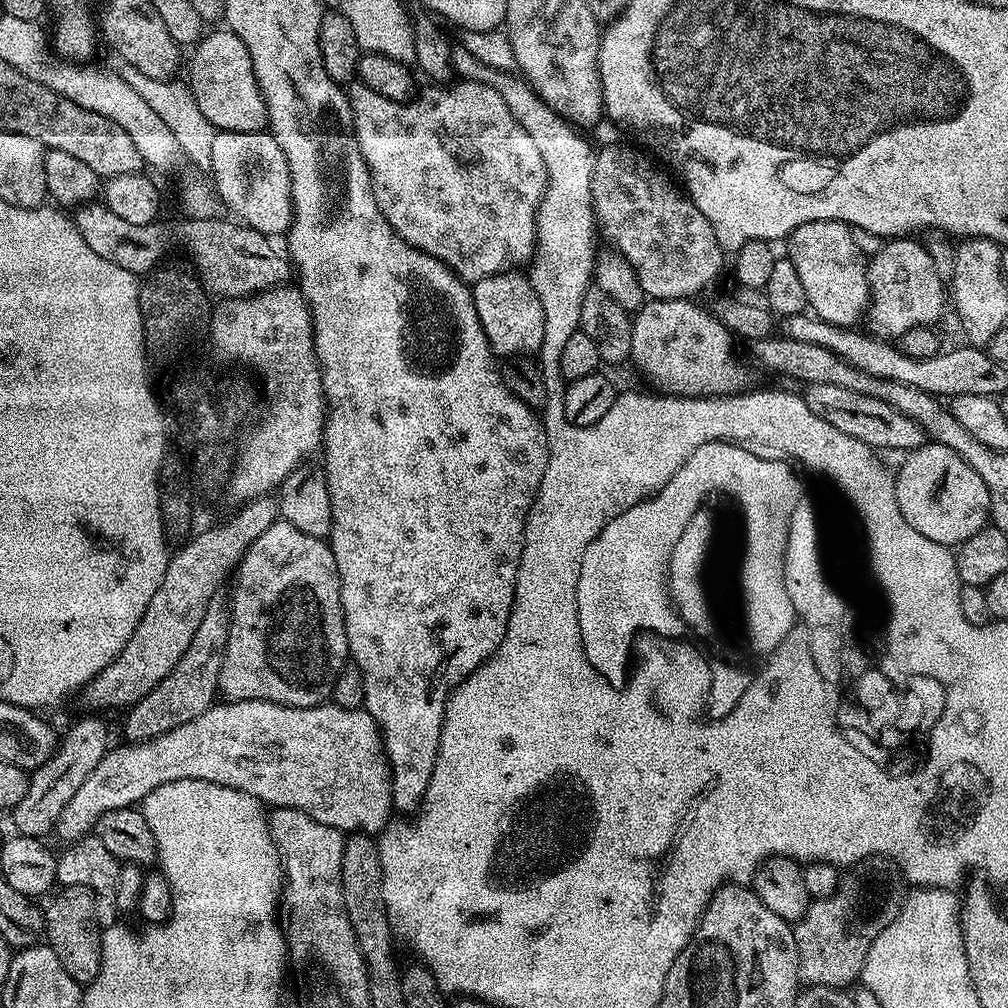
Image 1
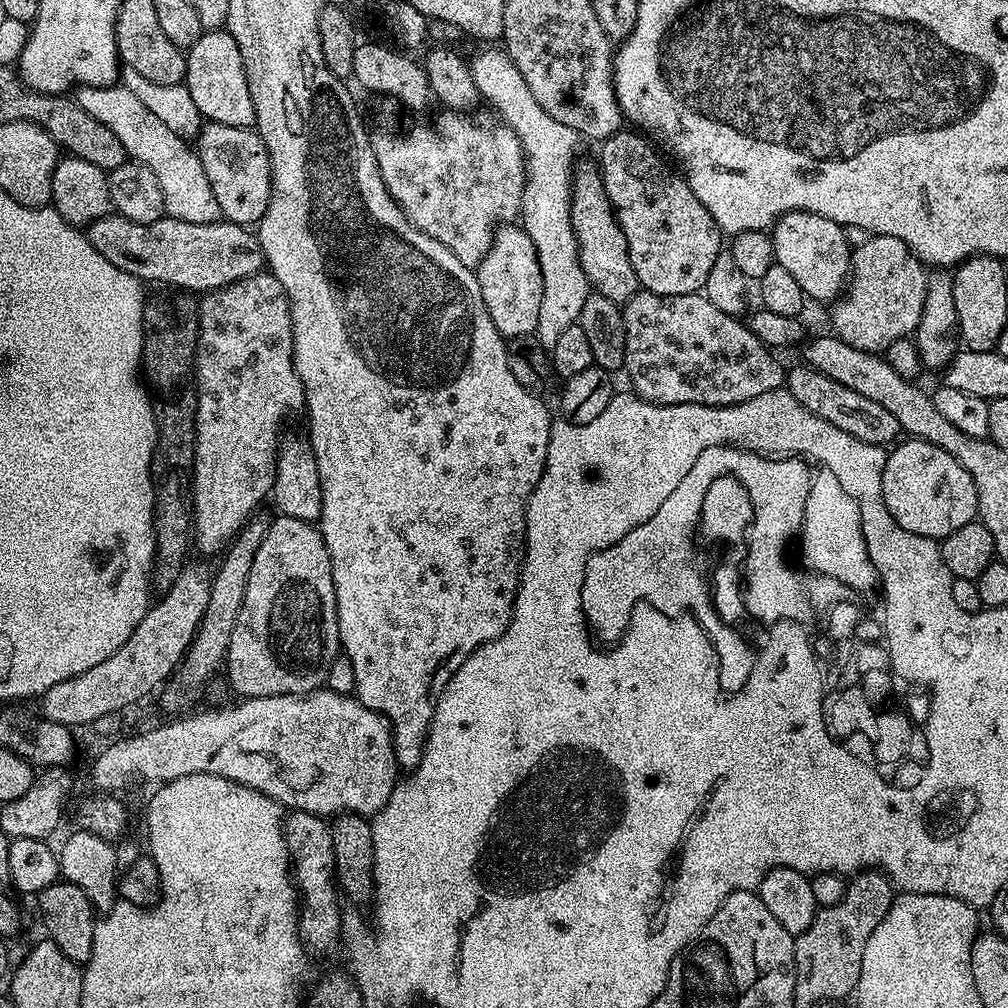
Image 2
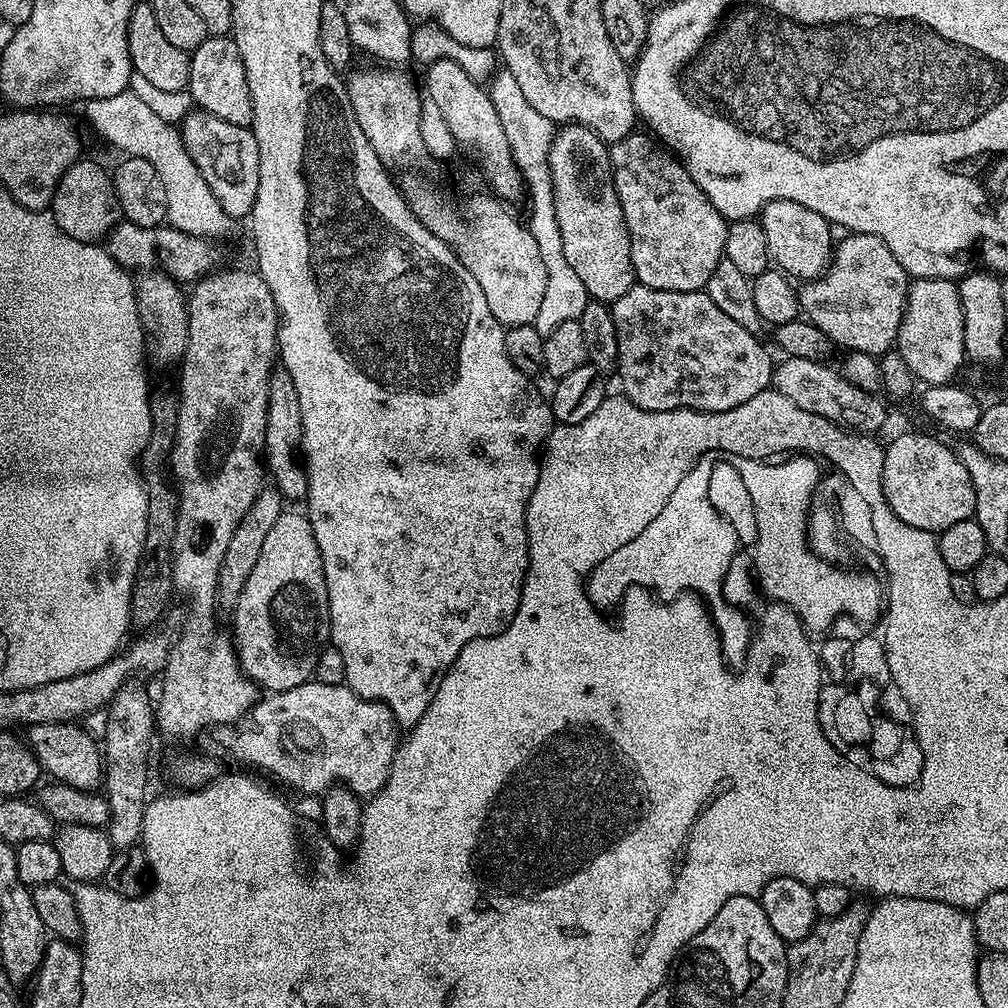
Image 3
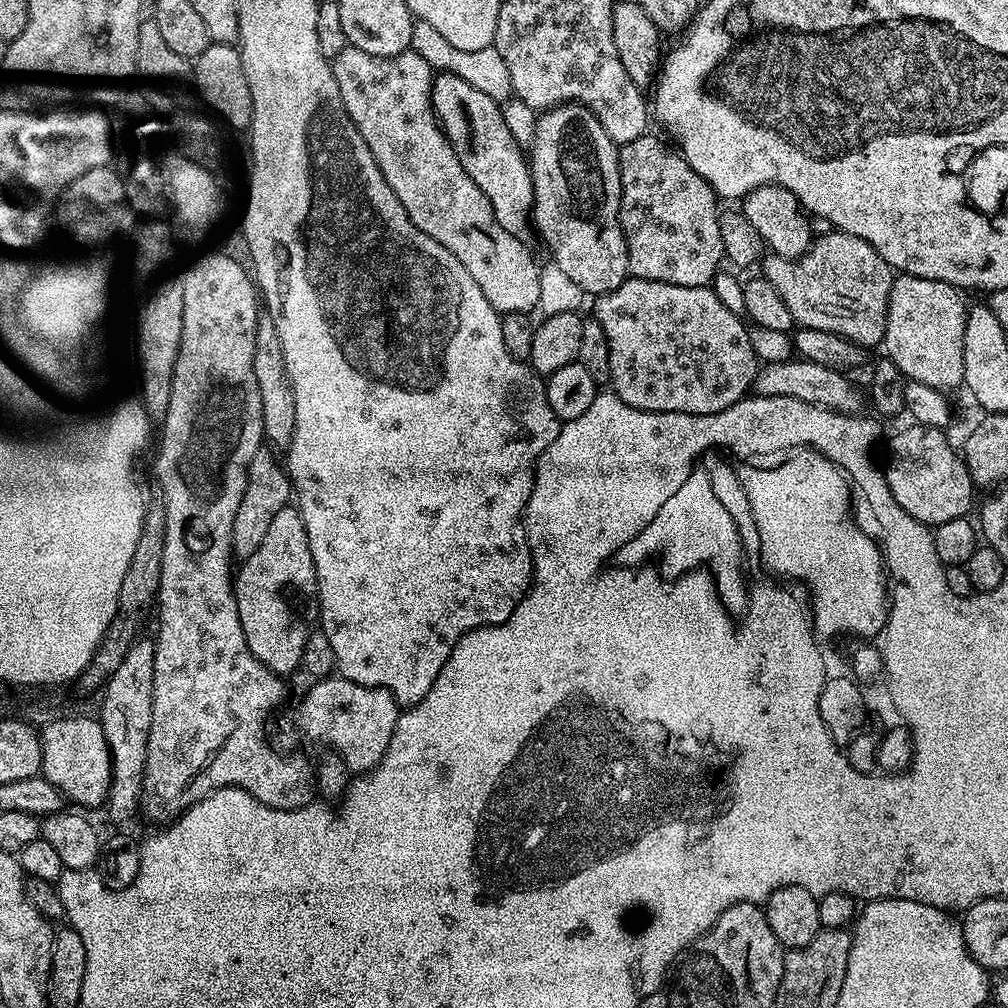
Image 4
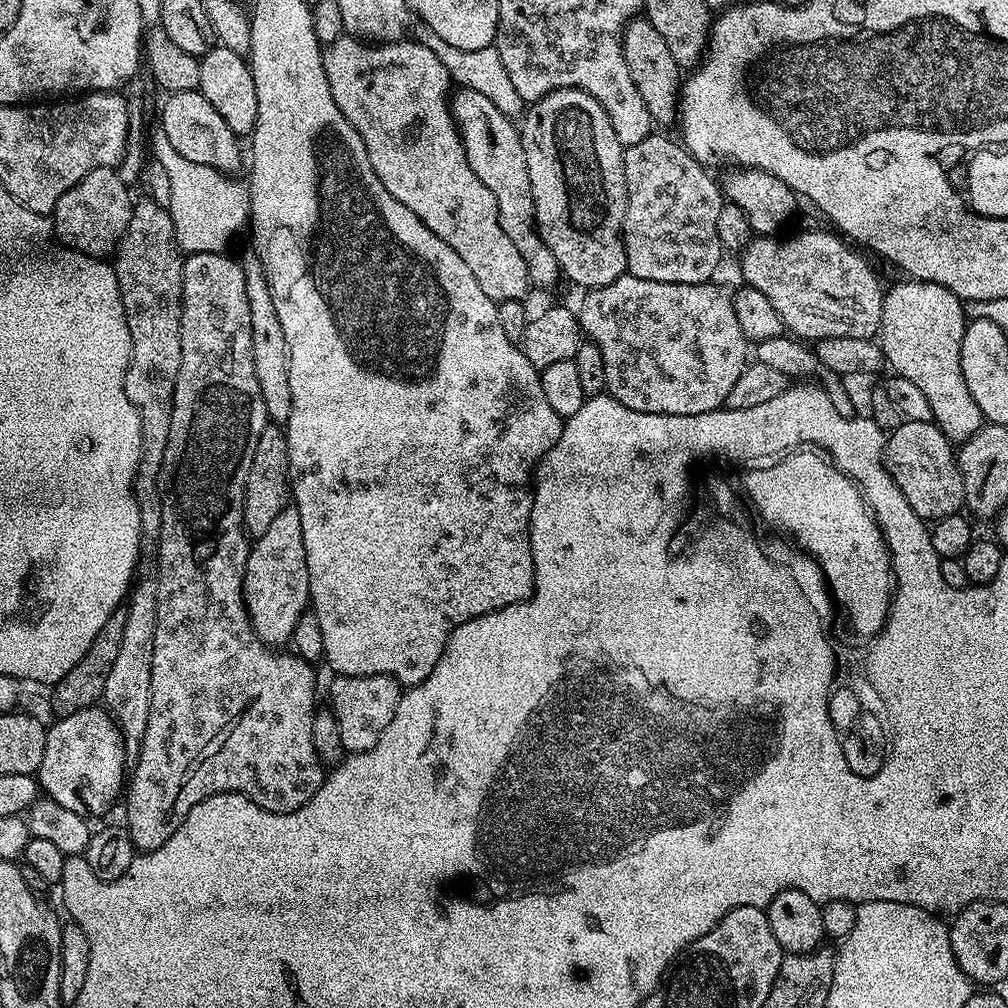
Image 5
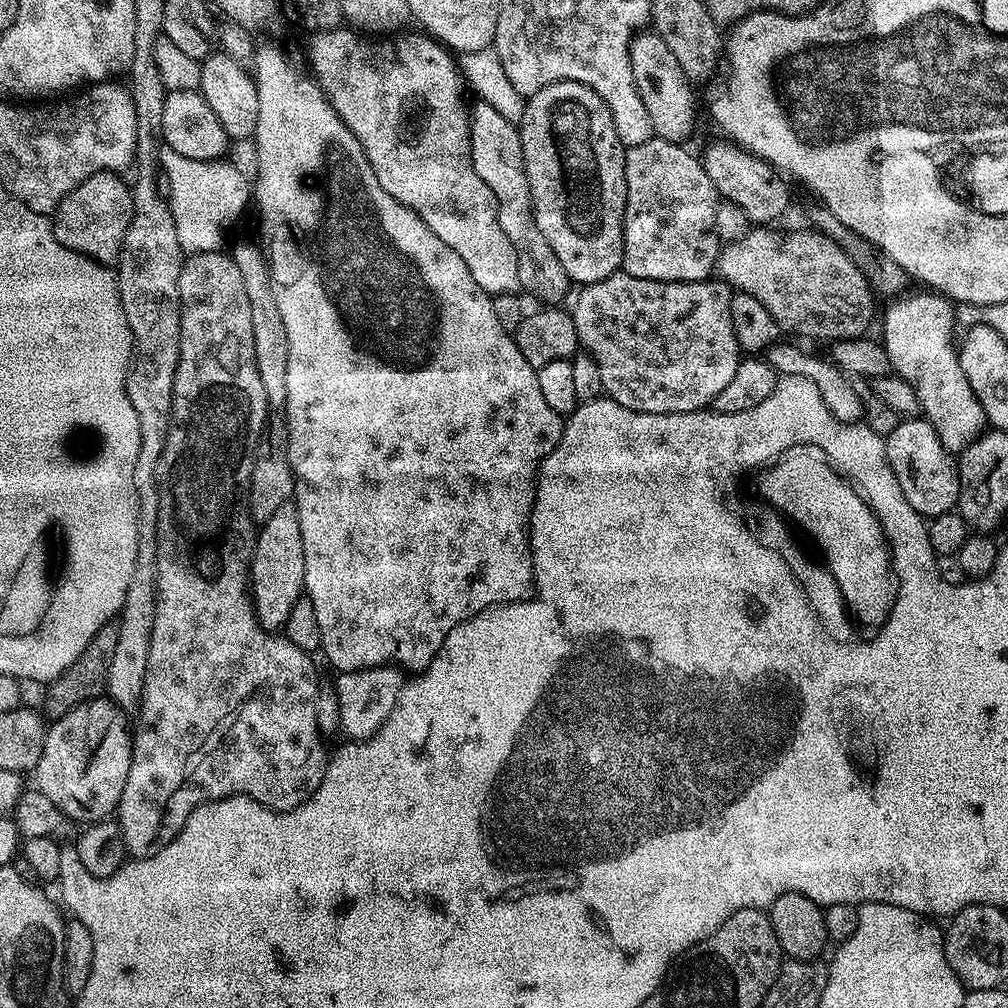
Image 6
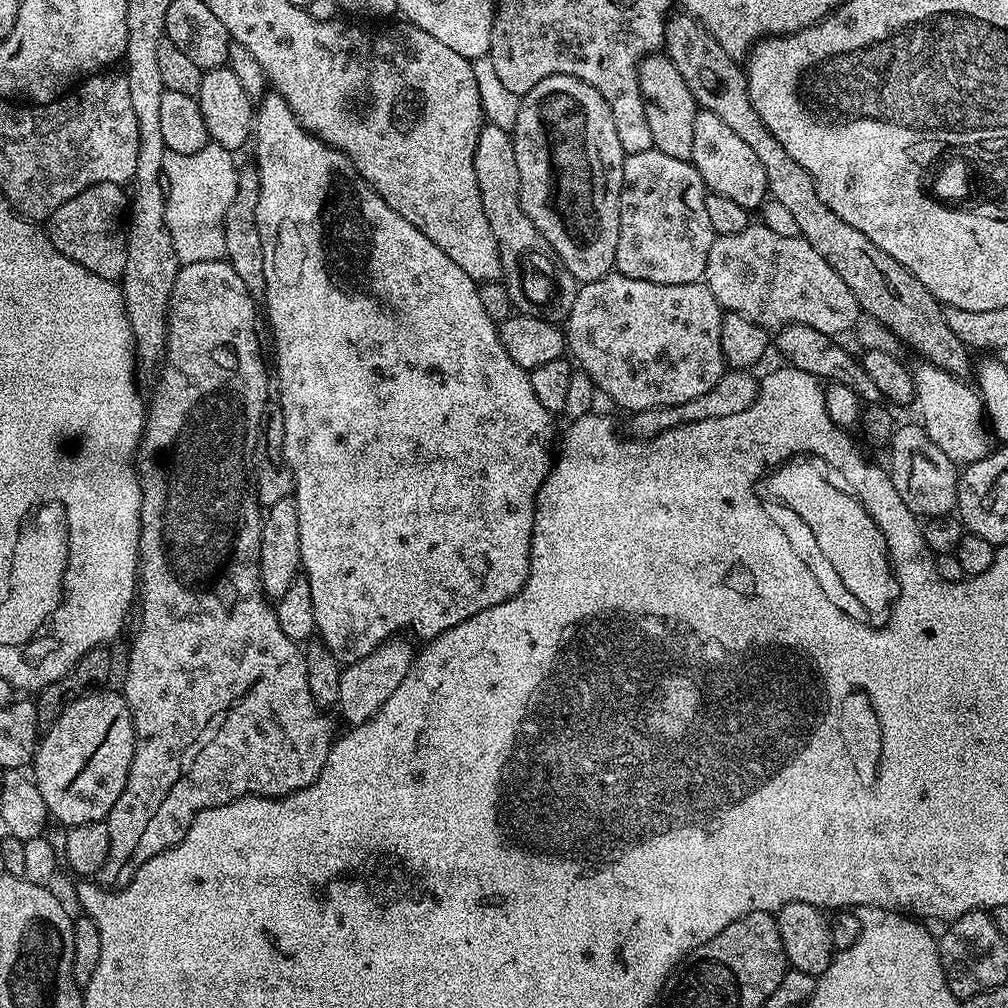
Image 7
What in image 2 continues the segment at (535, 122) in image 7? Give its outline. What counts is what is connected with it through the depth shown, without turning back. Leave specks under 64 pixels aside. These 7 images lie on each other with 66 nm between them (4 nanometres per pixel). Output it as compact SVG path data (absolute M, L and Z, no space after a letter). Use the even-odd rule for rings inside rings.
M595 159L582 160L572 173L572 225L582 270L595 291L623 306L641 291L638 274L634 274L634 266L630 266L626 234L622 234L622 226L616 220L616 212L604 189L600 165Z

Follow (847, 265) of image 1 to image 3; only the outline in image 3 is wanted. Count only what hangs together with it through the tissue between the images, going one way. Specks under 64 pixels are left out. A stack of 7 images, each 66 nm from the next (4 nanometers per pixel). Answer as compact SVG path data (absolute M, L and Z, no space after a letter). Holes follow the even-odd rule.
M775 200L760 209L758 219L762 230L766 230L766 242L771 263L779 271L800 282L817 280L828 271L834 255L832 225L818 210L802 206L789 200Z

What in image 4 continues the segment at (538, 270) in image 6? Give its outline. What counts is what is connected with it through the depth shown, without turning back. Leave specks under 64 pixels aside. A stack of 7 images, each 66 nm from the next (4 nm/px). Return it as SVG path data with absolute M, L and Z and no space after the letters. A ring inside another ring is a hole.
M437 71L432 81L432 108L462 162L462 170L466 170L466 174L474 178L478 190L486 194L496 221L514 234L514 238L531 241L534 236L534 186L530 160L514 134L510 134L501 105L453 73Z

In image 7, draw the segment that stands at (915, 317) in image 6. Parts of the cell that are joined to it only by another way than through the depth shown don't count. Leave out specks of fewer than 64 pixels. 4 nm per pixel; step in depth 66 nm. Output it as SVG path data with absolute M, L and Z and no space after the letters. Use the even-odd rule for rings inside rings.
M927 362L915 369L916 394L915 407L920 407L919 423L926 430L930 442L946 454L957 466L967 466L978 462L990 451L990 428L986 423L984 404L979 391L967 379L950 374L938 366Z

